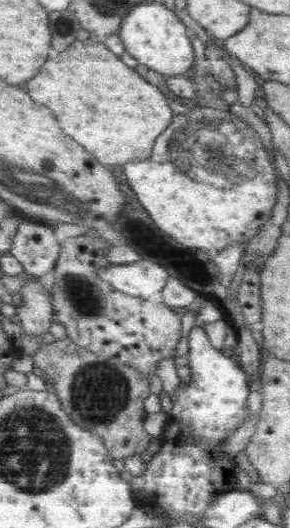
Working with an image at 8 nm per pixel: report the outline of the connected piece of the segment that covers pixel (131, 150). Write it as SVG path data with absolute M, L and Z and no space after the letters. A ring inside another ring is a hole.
M89 37L60 53L56 59L50 59L44 65L44 71L36 79L28 81L28 93L38 101L50 107L60 119L60 127L72 135L80 145L84 145L100 163L104 165L124 165L128 161L144 161L152 155L152 147L173 119L177 119L164 92L156 84L148 82L138 71L128 67L118 55L114 55L104 42Z

